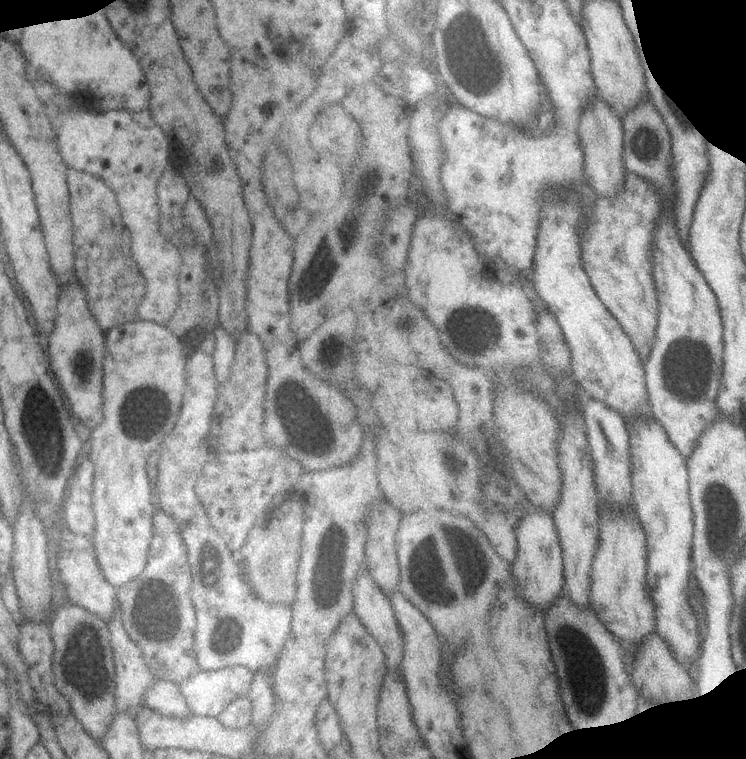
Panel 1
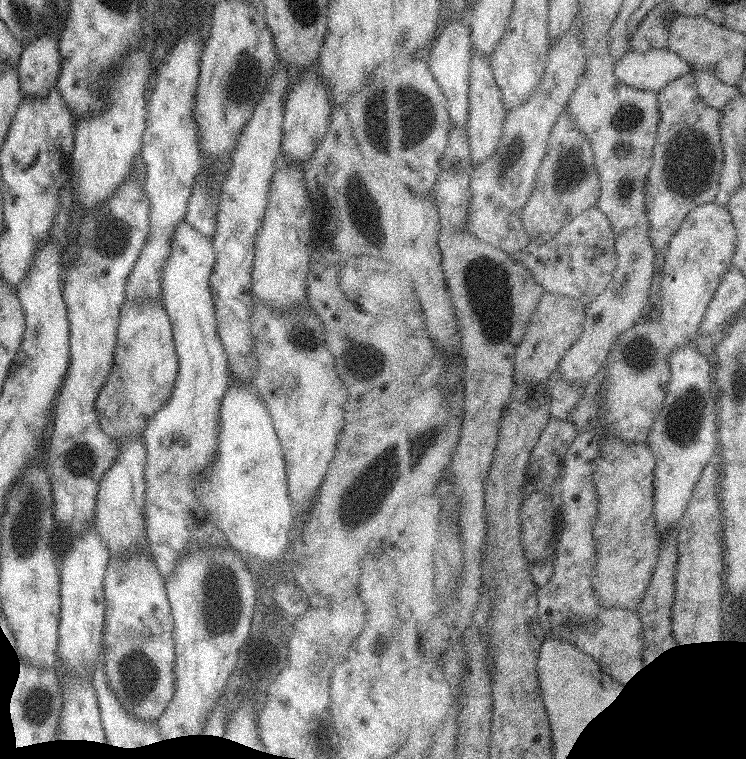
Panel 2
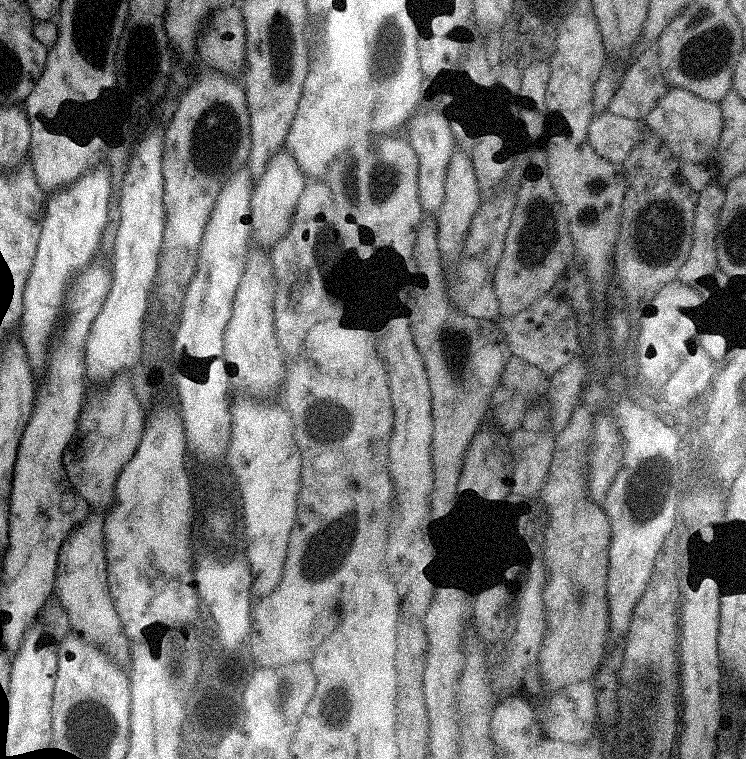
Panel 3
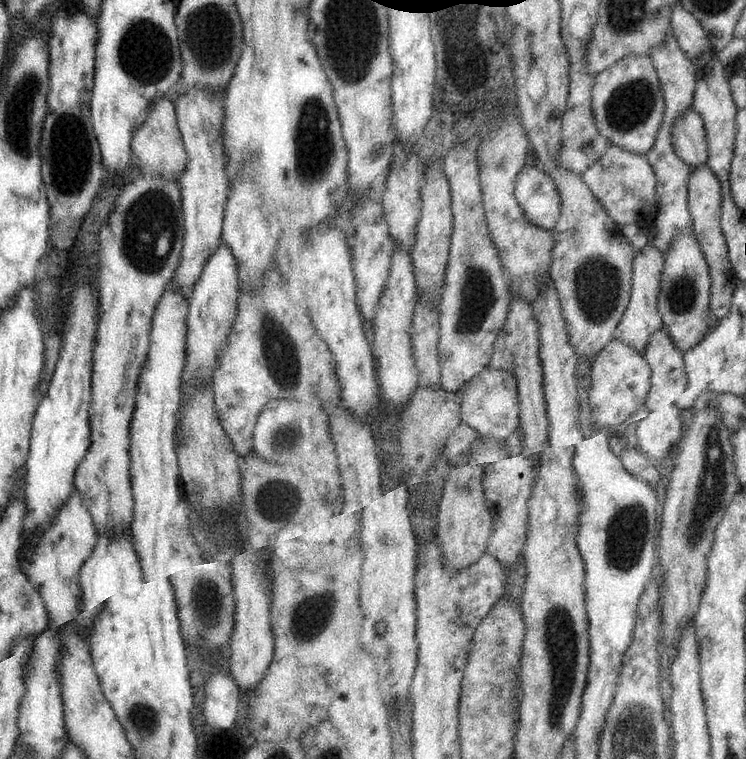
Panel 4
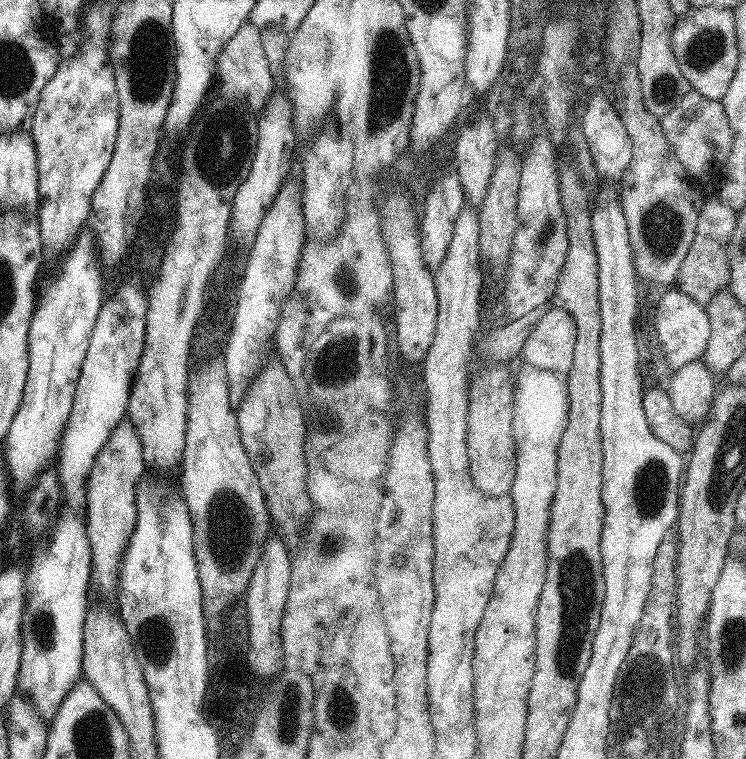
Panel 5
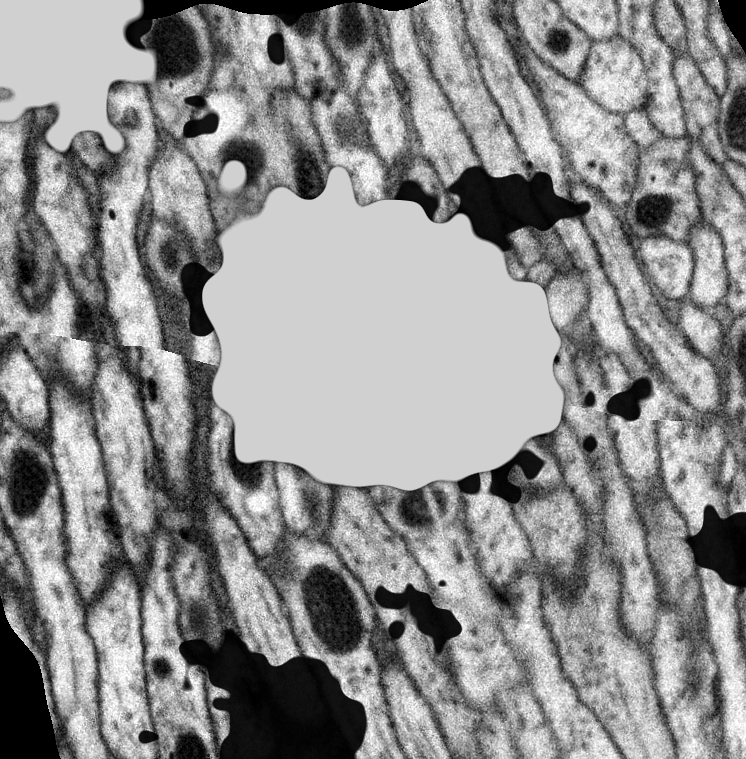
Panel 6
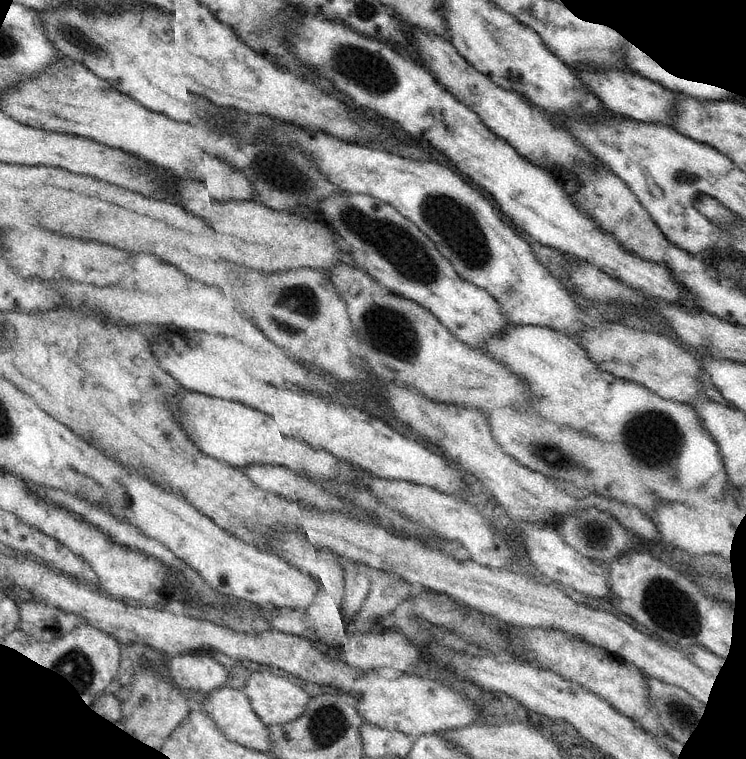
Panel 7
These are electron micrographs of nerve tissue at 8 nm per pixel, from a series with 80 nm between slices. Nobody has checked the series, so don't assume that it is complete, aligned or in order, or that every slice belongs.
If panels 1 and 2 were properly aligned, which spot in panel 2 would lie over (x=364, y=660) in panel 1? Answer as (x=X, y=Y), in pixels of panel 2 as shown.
(x=503, y=53)

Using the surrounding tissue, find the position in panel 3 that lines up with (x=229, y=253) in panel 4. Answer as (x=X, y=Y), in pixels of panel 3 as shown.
(x=296, y=171)

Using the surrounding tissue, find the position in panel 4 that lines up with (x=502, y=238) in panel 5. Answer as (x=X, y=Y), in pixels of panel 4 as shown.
(x=439, y=306)

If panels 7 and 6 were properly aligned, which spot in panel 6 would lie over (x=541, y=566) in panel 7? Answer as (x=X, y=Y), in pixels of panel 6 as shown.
(x=409, y=148)

